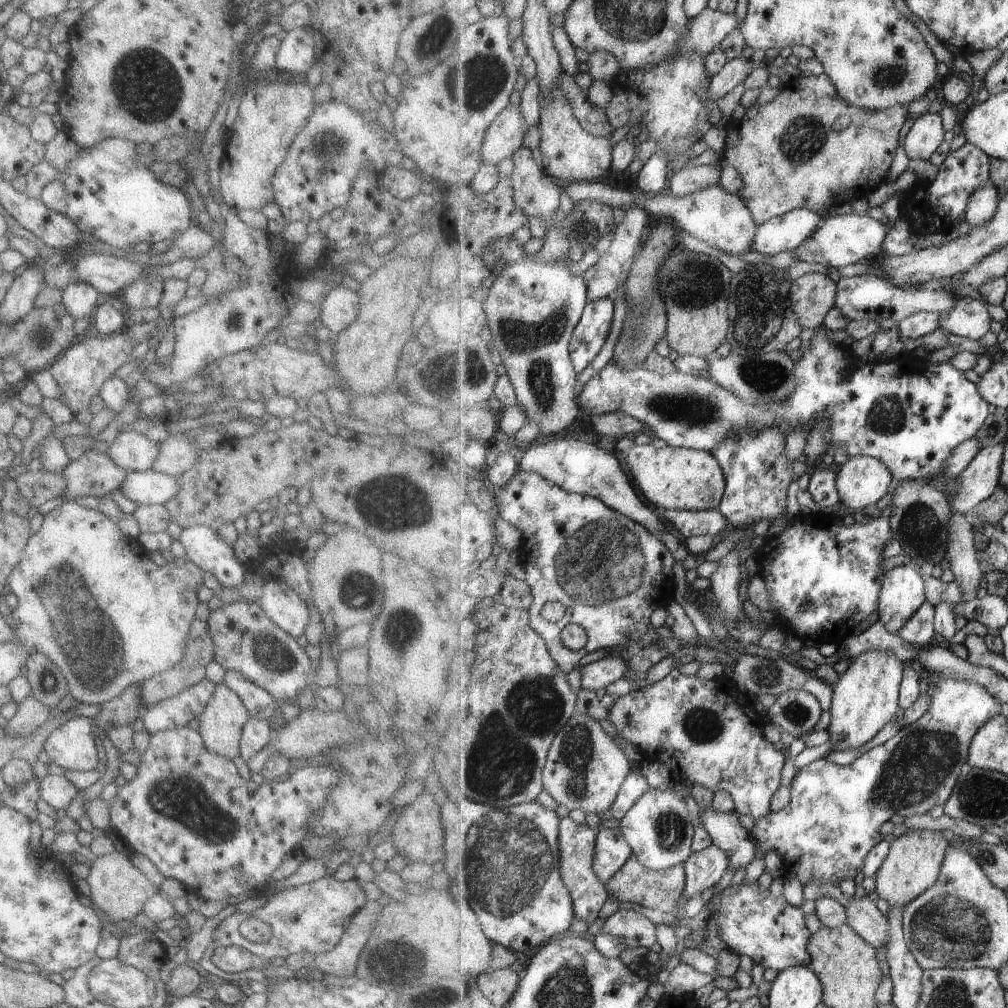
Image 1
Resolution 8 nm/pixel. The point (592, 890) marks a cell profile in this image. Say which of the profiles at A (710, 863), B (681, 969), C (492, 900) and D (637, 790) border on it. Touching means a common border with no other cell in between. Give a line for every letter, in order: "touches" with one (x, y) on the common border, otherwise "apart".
A: apart
B: apart
C: touches (560, 872)
D: apart

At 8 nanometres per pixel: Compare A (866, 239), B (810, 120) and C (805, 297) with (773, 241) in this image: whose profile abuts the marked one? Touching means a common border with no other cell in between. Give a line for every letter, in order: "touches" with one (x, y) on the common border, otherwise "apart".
A: touches (810, 235)
B: touches (790, 211)
C: apart

